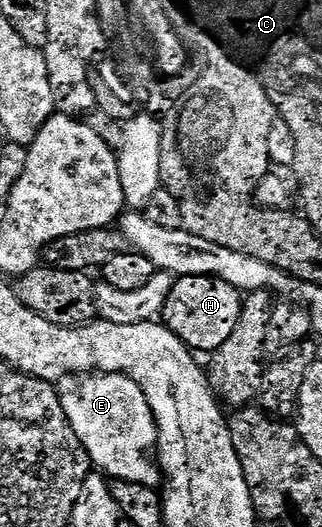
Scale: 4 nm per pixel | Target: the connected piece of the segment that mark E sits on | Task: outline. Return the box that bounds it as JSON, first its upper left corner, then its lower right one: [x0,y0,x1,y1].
[59,372,162,488]

